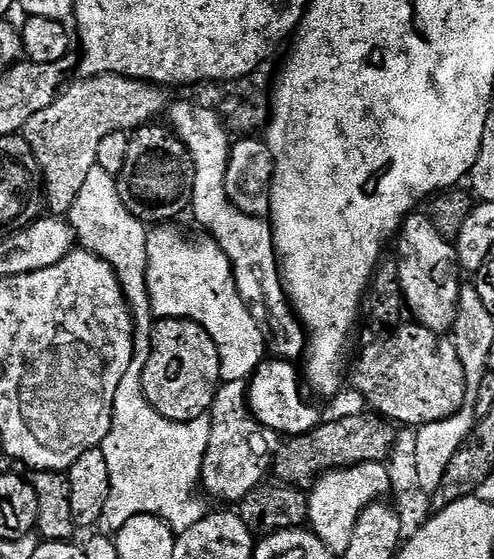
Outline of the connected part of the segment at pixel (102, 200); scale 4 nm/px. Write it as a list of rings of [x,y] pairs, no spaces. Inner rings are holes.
[[[100,166],[90,168],[90,172],[86,176],[82,189],[78,191],[78,200],[74,200],[74,204],[68,210],[66,221],[72,228],[75,241],[79,243],[83,249],[90,251],[91,254],[98,255],[106,264],[110,264],[110,268],[116,274],[116,279],[120,281],[120,287],[124,293],[124,298],[128,302],[128,311],[132,314],[132,359],[130,360],[130,368],[126,368],[126,372],[122,376],[122,380],[118,384],[118,392],[114,392],[114,408],[112,409],[112,423],[110,424],[110,432],[104,437],[102,449],[106,456],[106,468],[110,468],[110,500],[106,500],[106,508],[104,509],[103,525],[108,525],[109,531],[115,532],[122,528],[122,524],[126,524],[126,520],[134,520],[134,516],[142,516],[149,514],[155,518],[160,518],[171,528],[173,534],[179,536],[186,533],[190,528],[194,528],[194,524],[198,524],[209,513],[210,506],[206,501],[205,495],[202,493],[200,477],[202,476],[202,460],[206,456],[206,448],[210,444],[210,417],[205,416],[200,419],[190,420],[188,423],[171,422],[164,419],[155,408],[147,402],[146,396],[143,394],[143,369],[146,368],[147,358],[151,354],[152,329],[154,325],[154,315],[152,305],[150,304],[150,294],[148,292],[148,281],[146,280],[146,268],[148,261],[146,260],[146,244],[150,233],[149,227],[143,222],[139,222],[137,218],[130,212],[130,208],[126,208],[126,204],[122,204],[122,196],[118,196],[118,184],[115,177],[110,172],[102,172]]]

